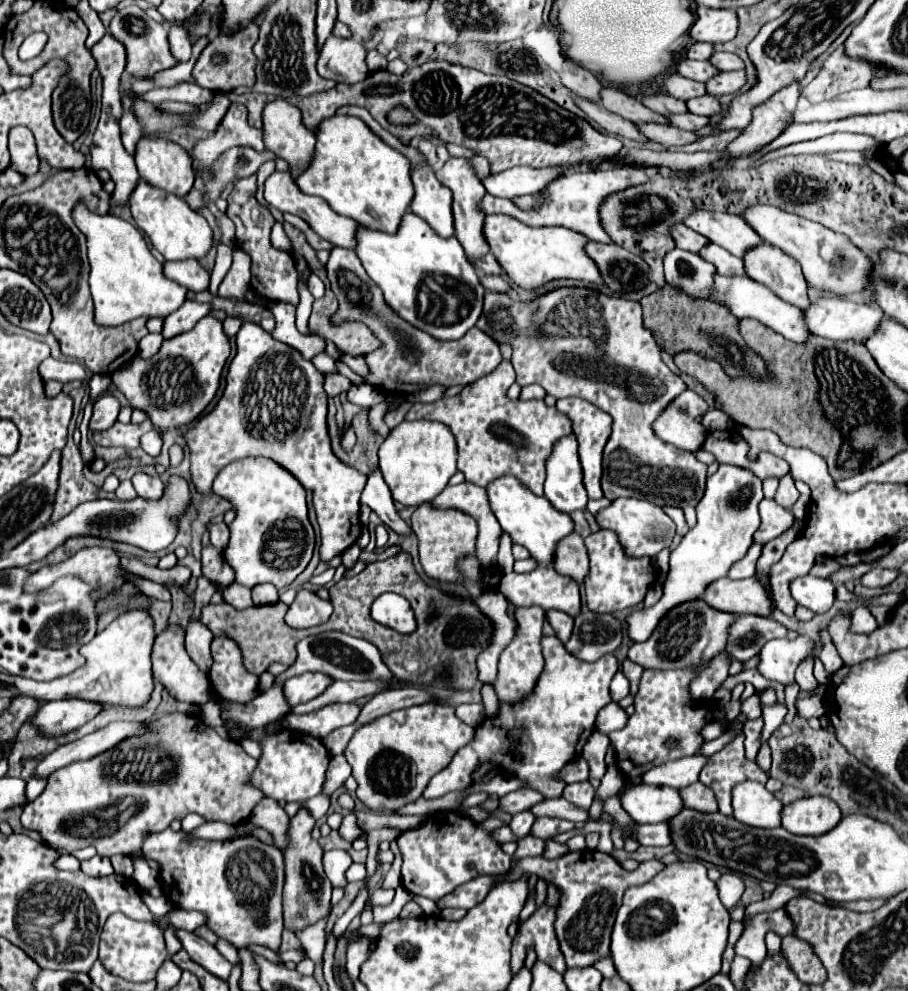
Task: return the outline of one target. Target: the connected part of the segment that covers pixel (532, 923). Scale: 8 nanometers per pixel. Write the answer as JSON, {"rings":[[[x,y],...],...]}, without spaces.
{"rings":[[[544,903],[526,921],[520,923],[518,933],[514,937],[514,945],[512,945],[512,963],[510,963],[512,975],[516,975],[520,967],[524,967],[528,949],[536,951],[538,961],[548,963],[552,969],[564,975],[568,967],[564,963],[564,955],[556,939],[554,921],[556,921],[556,907],[548,907]]]}

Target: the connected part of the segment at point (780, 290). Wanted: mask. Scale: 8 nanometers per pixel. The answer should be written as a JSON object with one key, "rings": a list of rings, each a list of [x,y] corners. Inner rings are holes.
{"rings":[[[764,243],[746,253],[744,265],[750,279],[768,285],[768,289],[782,301],[792,303],[802,311],[808,309],[810,299],[806,293],[806,281],[800,265],[792,257]]]}

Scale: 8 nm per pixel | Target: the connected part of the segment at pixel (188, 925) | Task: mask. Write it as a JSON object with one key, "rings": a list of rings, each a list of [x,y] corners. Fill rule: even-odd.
{"rings":[[[170,909],[166,913],[166,921],[172,923],[176,929],[194,931],[206,923],[206,917],[198,911],[184,911],[184,909]]]}

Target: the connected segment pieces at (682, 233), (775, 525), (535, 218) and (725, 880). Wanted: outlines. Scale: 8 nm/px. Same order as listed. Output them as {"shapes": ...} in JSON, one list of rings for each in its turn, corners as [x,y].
{"shapes":[[[[676,225],[672,237],[676,241],[676,247],[686,249],[686,251],[694,251],[694,253],[700,253],[700,247],[706,247],[710,243],[708,239],[704,239],[704,235],[692,231],[686,225]]],[[[764,499],[760,503],[760,519],[762,523],[754,535],[754,543],[768,543],[792,525],[794,513],[784,507],[778,507],[774,499]]],[[[604,167],[604,169],[596,169],[596,171],[574,171],[574,173],[568,173],[556,181],[552,181],[552,185],[546,187],[550,201],[534,211],[522,211],[510,199],[500,199],[500,197],[488,195],[488,193],[482,199],[482,207],[484,207],[482,211],[486,215],[506,213],[532,227],[560,225],[560,227],[568,227],[568,229],[584,233],[590,241],[612,243],[612,239],[608,239],[608,233],[604,231],[604,227],[600,223],[600,207],[602,207],[604,199],[608,195],[614,195],[618,191],[624,191],[624,189],[636,187],[636,185],[644,185],[644,183],[648,183],[648,173],[644,169],[640,171],[640,167]]],[[[732,871],[725,872],[718,879],[718,891],[720,891],[720,901],[726,909],[732,909],[738,905],[742,893],[744,893],[744,879],[740,874]]]]}

